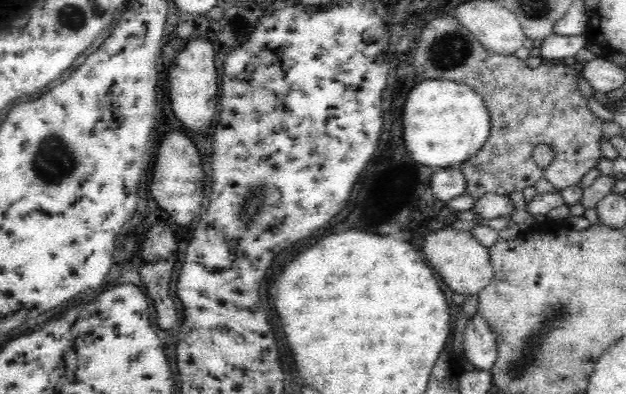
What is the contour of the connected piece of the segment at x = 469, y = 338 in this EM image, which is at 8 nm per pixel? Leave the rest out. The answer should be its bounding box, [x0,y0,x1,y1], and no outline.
[463,314,497,370]

